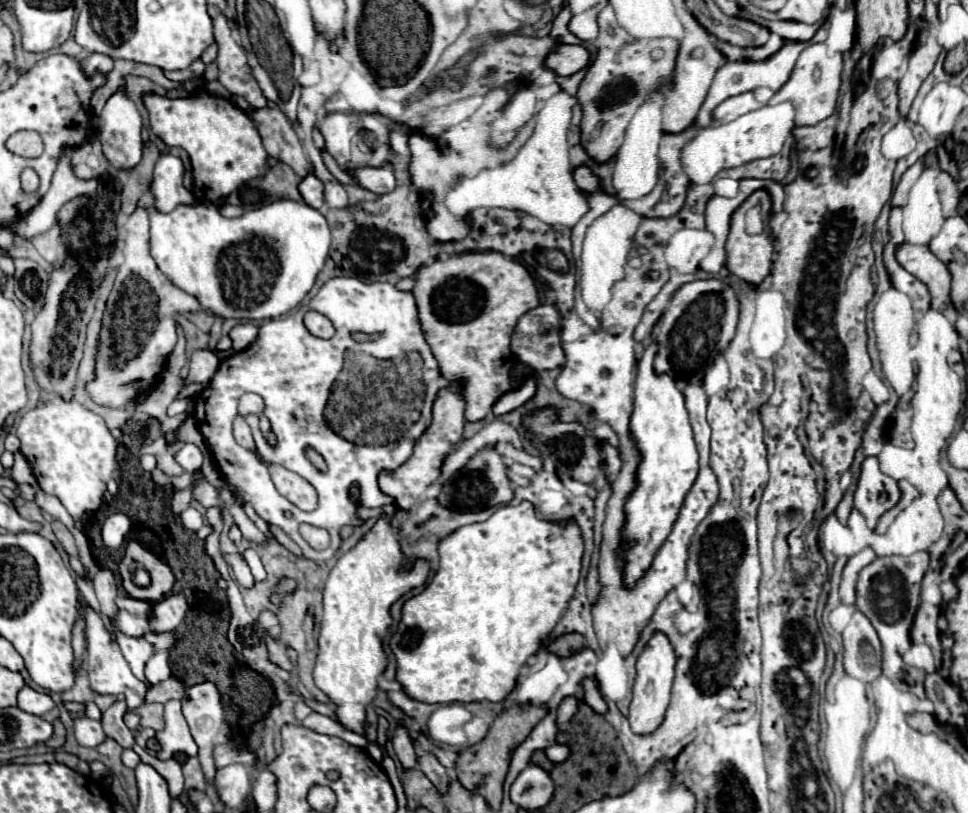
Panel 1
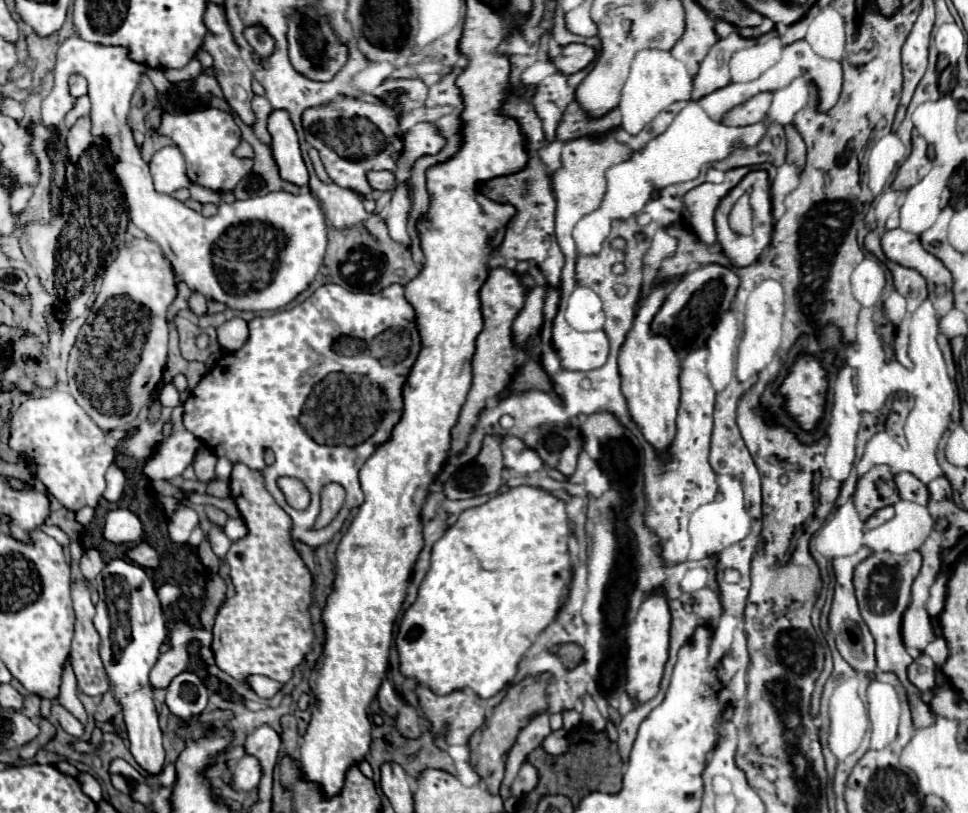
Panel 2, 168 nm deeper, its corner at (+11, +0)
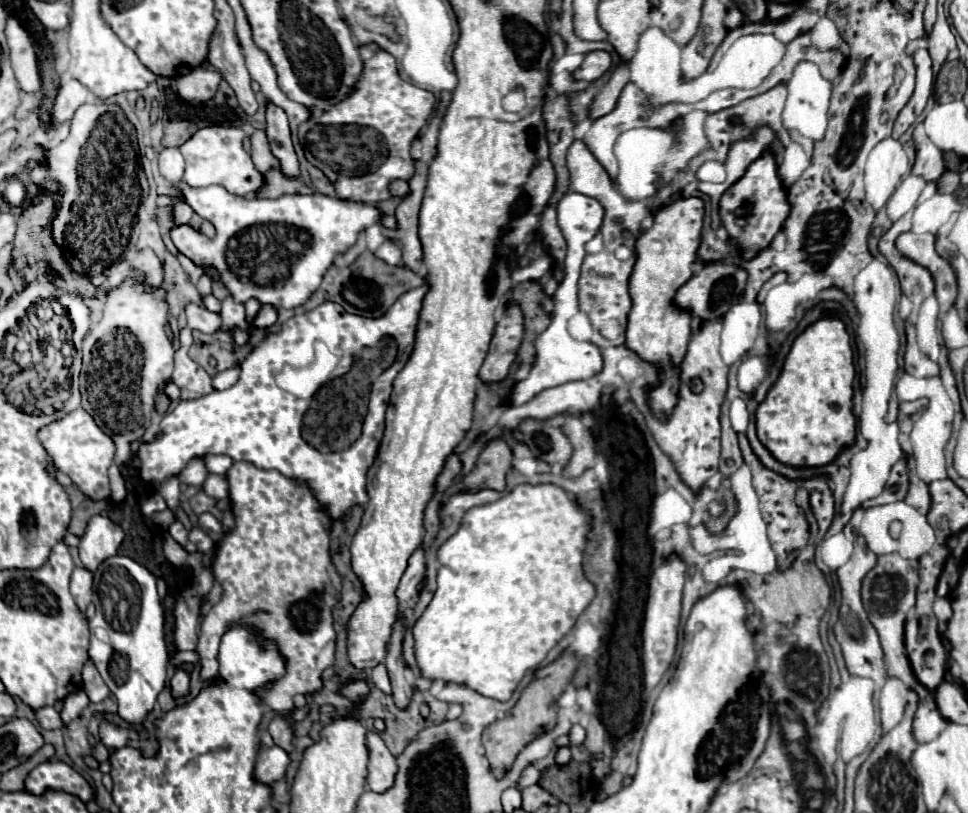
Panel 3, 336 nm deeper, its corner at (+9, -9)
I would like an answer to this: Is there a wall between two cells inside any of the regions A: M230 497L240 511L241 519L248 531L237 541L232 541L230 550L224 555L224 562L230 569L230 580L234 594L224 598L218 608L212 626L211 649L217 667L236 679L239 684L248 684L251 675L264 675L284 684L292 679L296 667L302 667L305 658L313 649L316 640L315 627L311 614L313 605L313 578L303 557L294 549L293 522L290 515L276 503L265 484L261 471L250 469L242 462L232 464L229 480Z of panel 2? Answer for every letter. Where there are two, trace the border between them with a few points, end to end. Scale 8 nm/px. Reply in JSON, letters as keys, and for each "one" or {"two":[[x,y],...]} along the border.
{"A":"one"}

